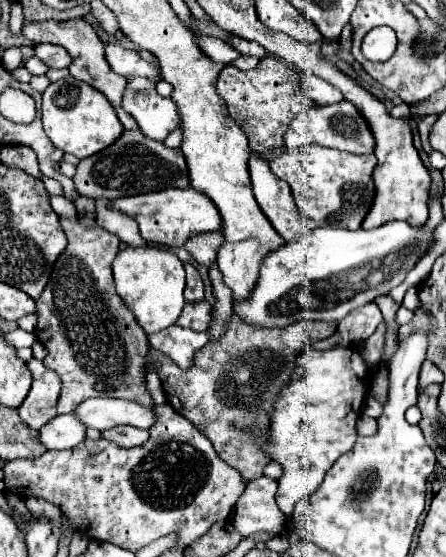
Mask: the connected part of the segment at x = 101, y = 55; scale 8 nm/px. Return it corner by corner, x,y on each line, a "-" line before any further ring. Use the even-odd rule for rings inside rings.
75,18
75,20
67,20
67,22
25,22
23,24
23,36
29,38
31,42
35,42
35,44
49,42
49,44
63,46
73,56
73,64
69,68
71,76
77,78
77,80
87,82
89,86
93,86
95,90
105,94
105,98
117,110
117,116
119,116
119,120
121,120
125,130
139,130
139,124
135,122
135,118
129,118
129,114
121,108
121,100
123,100
123,92
125,92
125,86
127,86
127,78
111,72
111,66
107,66
107,60
105,60
105,46
103,46
103,42
97,38
95,30
83,18

